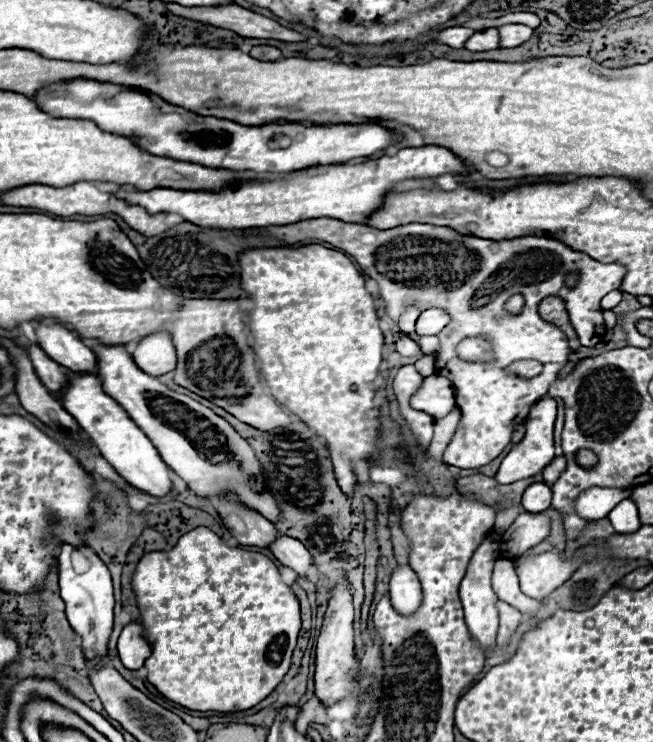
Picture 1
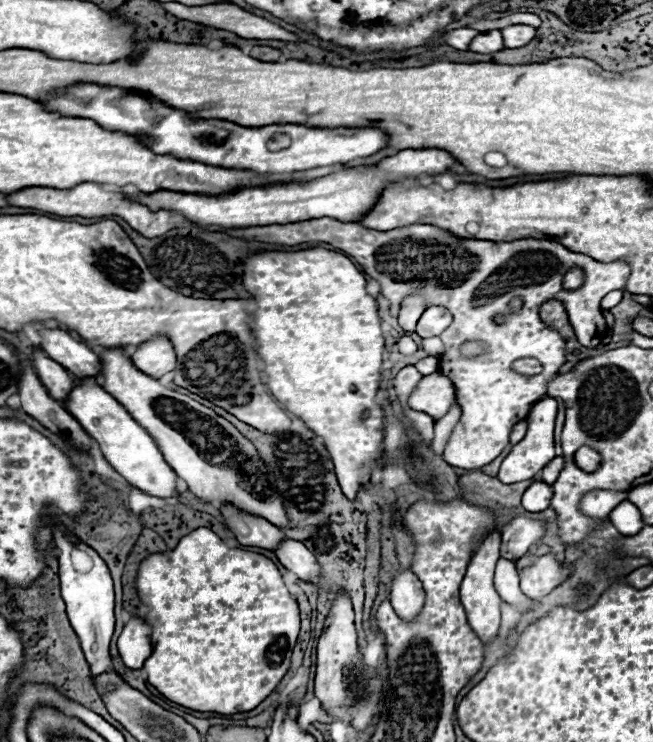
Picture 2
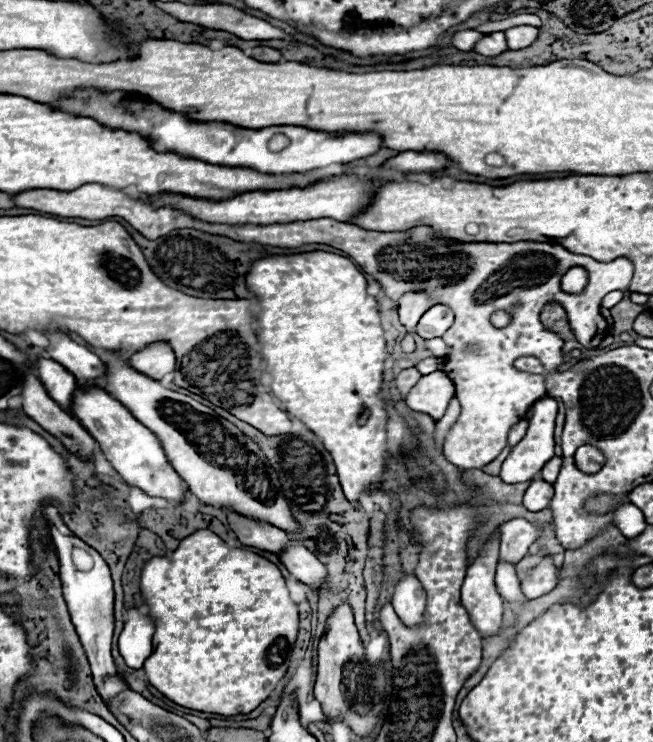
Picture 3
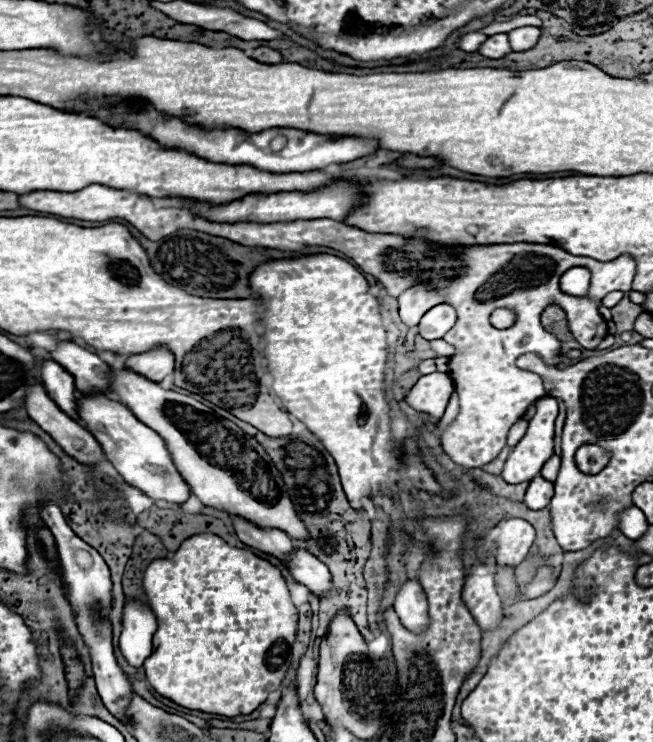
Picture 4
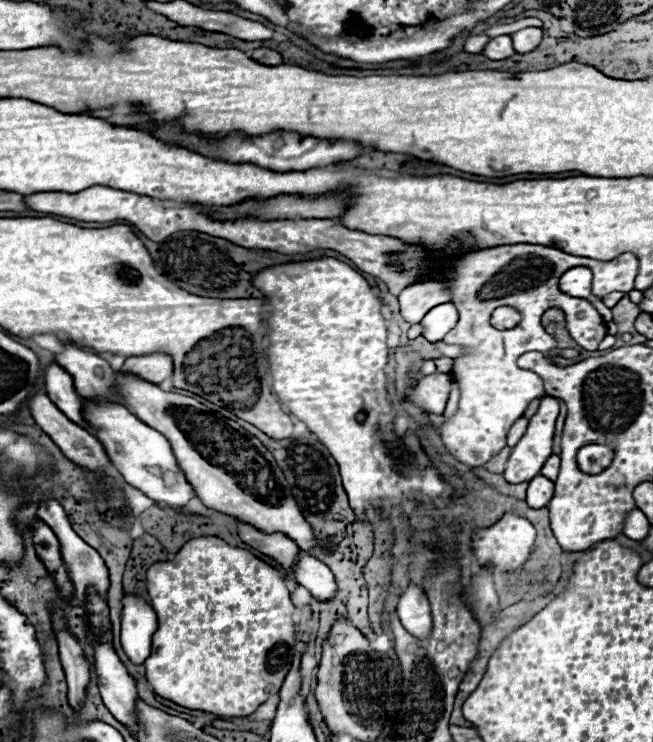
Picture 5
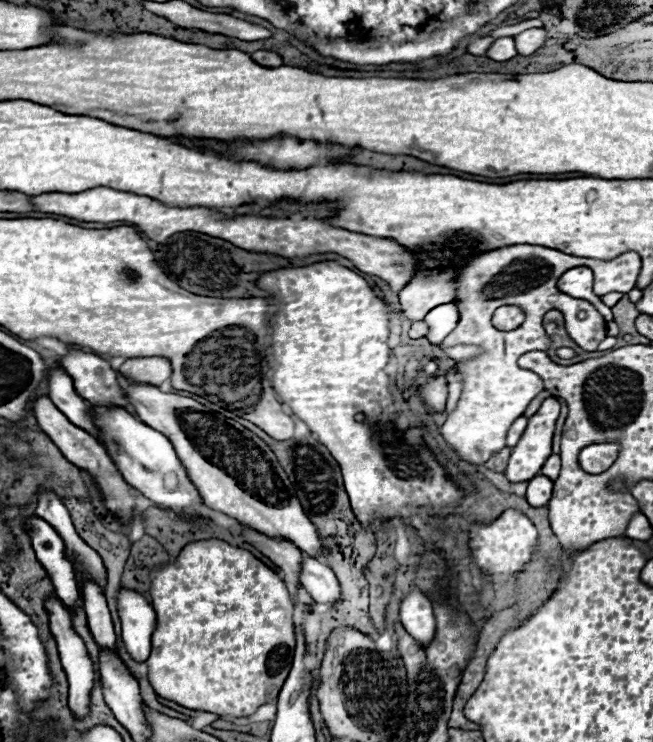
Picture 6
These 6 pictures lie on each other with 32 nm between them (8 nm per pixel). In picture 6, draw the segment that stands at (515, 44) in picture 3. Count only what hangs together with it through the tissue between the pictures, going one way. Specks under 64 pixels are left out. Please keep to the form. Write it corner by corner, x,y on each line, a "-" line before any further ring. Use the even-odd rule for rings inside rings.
532,28
532,30
526,30
518,36
514,36
518,54
534,54
536,50
540,50
540,46
544,46
546,38
548,36
546,36
544,28

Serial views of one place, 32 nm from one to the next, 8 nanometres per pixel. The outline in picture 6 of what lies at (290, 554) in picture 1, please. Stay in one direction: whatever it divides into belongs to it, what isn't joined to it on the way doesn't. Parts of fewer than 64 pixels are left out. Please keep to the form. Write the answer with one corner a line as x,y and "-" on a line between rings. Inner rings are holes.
304,558
302,562
302,586
308,594
326,606
334,606
340,602
340,584
332,568
316,558

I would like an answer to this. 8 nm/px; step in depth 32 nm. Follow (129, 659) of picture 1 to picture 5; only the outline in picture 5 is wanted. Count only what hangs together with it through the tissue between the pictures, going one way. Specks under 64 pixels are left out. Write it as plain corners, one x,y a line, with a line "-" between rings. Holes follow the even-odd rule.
126,594
122,596
122,648
134,664
142,664
150,656
152,634
156,632
158,622
152,606
136,596

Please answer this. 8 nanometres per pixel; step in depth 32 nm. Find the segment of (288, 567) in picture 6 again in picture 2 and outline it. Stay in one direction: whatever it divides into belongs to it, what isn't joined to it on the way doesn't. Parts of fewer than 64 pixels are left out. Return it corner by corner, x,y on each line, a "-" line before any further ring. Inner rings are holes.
222,504
220,512
224,514
226,524
230,526
230,530
234,532
238,542
244,546
258,546
258,548
266,548
266,550
276,550
278,544
286,540
284,532
280,528
272,526
270,522
266,522
264,518
240,512
238,508
234,508
230,504

